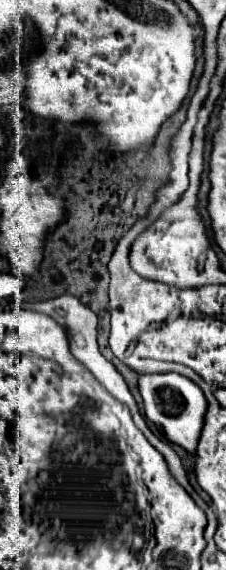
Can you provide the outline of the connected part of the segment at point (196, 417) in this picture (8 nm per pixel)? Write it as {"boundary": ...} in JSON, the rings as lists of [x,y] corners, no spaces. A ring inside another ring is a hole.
{"boundary":[[[157,373],[157,375],[141,375],[139,377],[139,391],[143,397],[143,407],[147,419],[151,419],[157,427],[163,429],[165,437],[183,447],[187,453],[195,455],[197,443],[201,437],[205,413],[207,413],[207,399],[203,391],[187,377],[177,373]]]}

